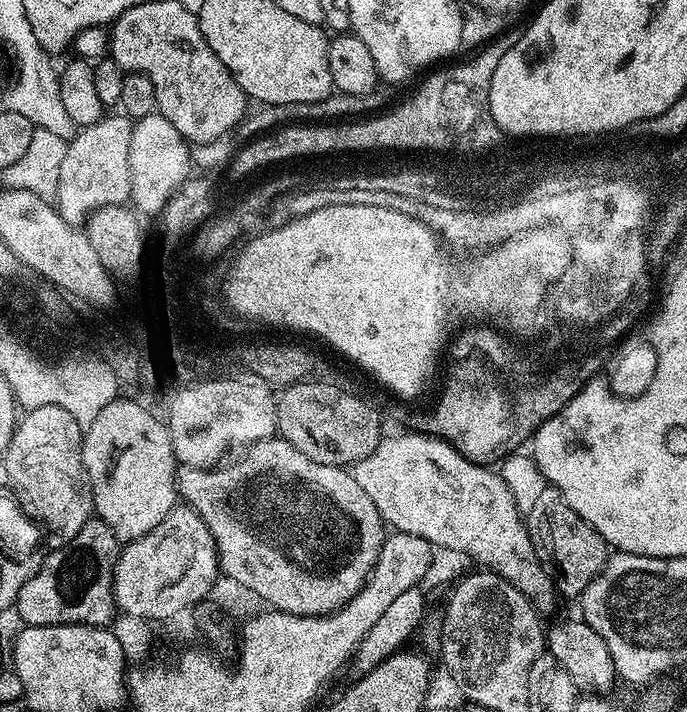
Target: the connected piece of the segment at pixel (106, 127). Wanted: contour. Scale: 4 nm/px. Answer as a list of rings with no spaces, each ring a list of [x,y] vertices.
[[[105,114],[101,120],[94,122],[88,128],[80,128],[68,140],[66,158],[62,158],[62,171],[58,174],[58,190],[54,197],[57,212],[66,223],[76,226],[87,221],[93,212],[97,212],[107,204],[124,204],[131,194],[130,176],[130,138],[133,121],[123,114]]]

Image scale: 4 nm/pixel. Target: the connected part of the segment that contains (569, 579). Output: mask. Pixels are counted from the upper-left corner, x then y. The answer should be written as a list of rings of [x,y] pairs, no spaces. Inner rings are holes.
[[[545,486],[542,494],[534,498],[534,506],[526,510],[526,523],[536,556],[551,573],[557,593],[561,597],[581,596],[603,570],[610,555],[609,544],[573,510],[558,489],[551,486]]]

